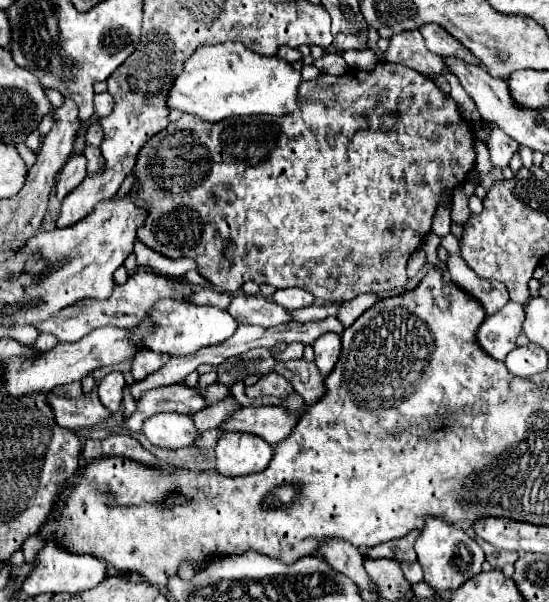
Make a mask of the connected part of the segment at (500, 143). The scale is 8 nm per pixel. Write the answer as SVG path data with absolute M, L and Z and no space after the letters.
M492 124L492 132L488 132L486 146L488 146L488 152L490 152L492 164L498 166L498 168L508 166L512 154L518 152L518 144L508 134L500 132L500 128L496 124Z

